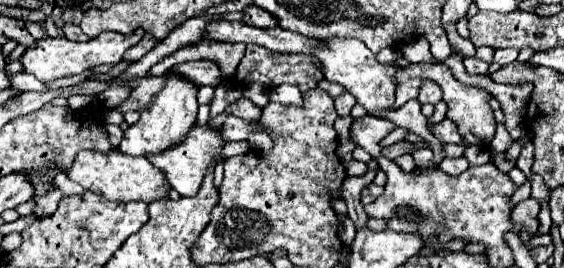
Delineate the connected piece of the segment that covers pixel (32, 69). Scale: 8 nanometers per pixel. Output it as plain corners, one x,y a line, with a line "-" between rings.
138,29
134,33
134,37
126,37
126,35
120,35
120,33
100,33
98,37
90,39
88,43
76,43
76,41
70,41
66,37
56,37
56,39
42,39
42,41
36,41
30,49
24,51
20,63
24,65
24,71
26,73
32,73
34,77
38,77
42,83
52,83
60,77
68,77
68,75
80,75
96,65
102,65
102,63
110,63
110,65
116,65
122,61
122,55
128,47
136,45
140,39
144,37
142,29

